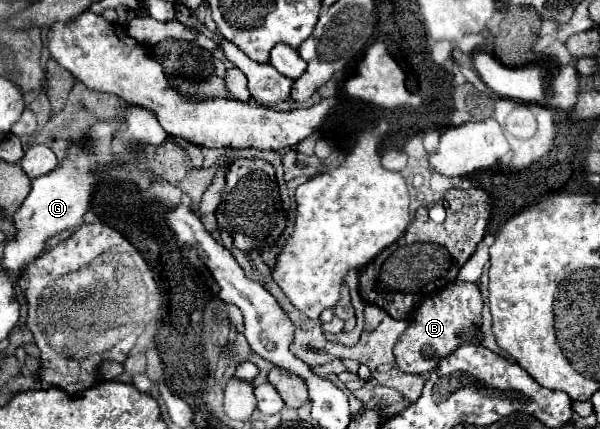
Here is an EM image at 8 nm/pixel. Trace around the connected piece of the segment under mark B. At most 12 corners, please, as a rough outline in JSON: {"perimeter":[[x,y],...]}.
{"perimeter":[[474,282],[426,298],[394,348],[402,372],[426,374],[480,320]]}

